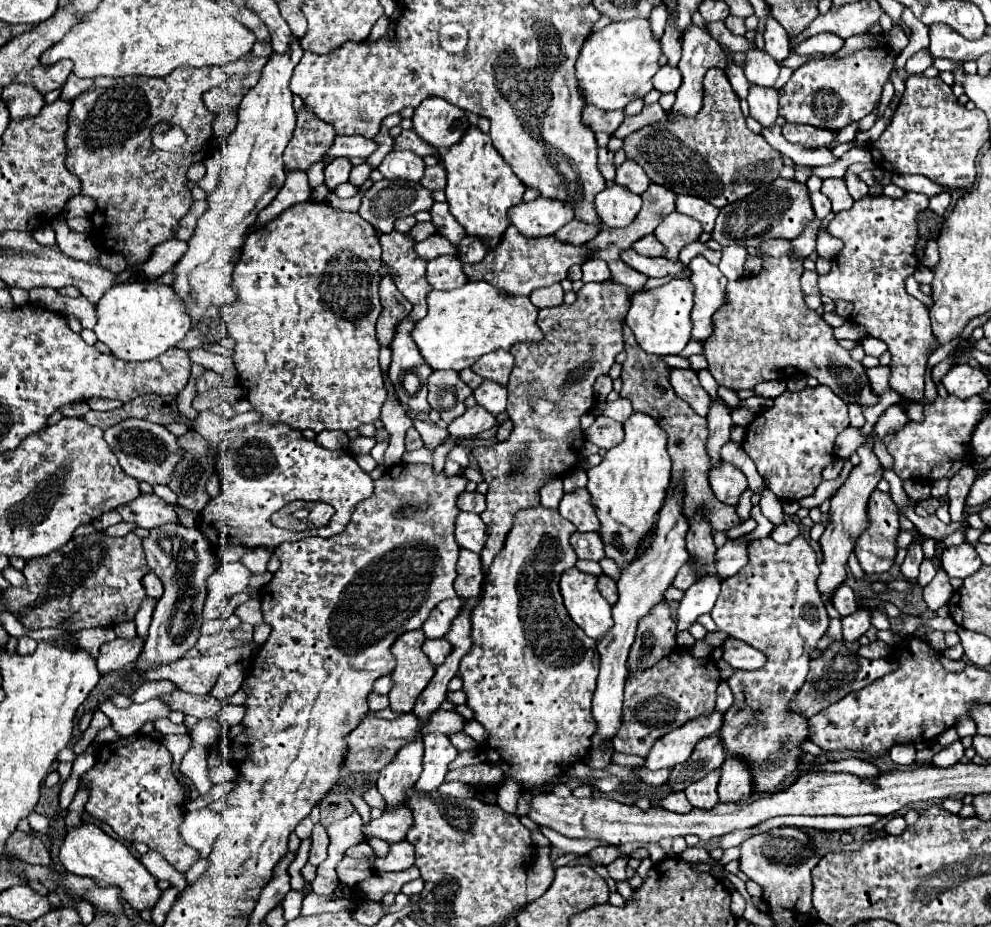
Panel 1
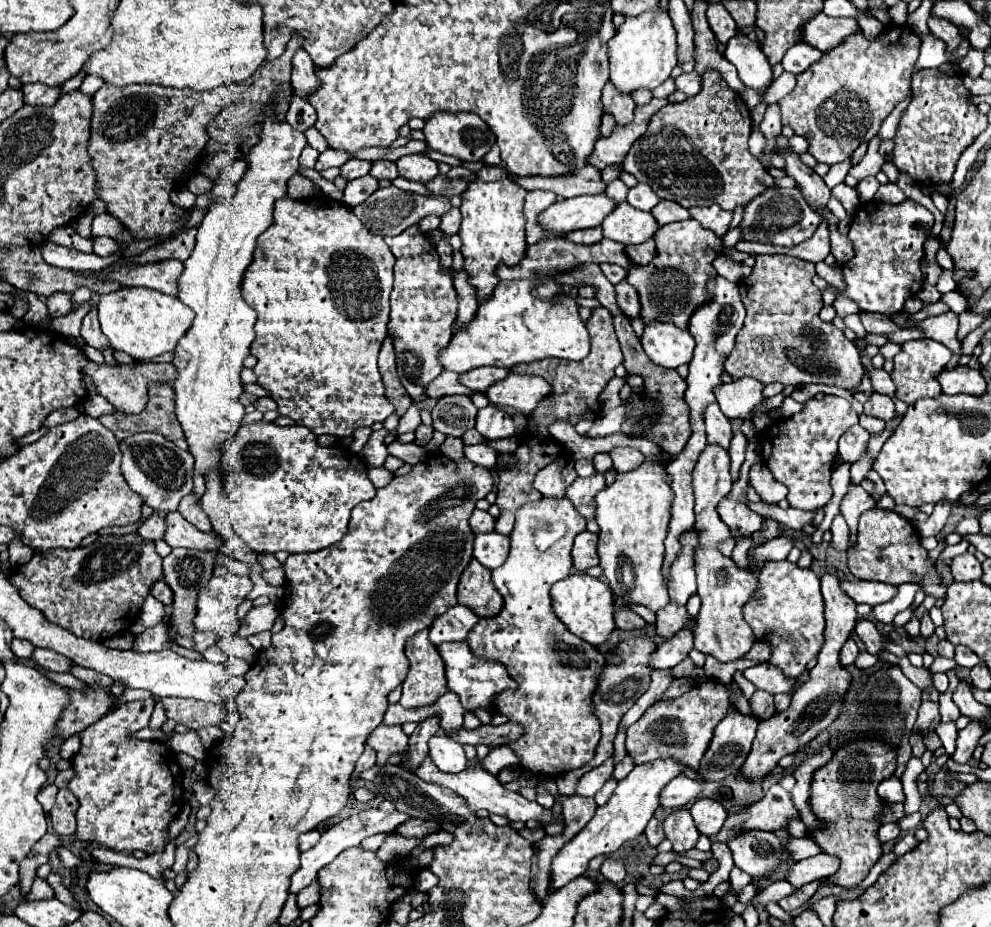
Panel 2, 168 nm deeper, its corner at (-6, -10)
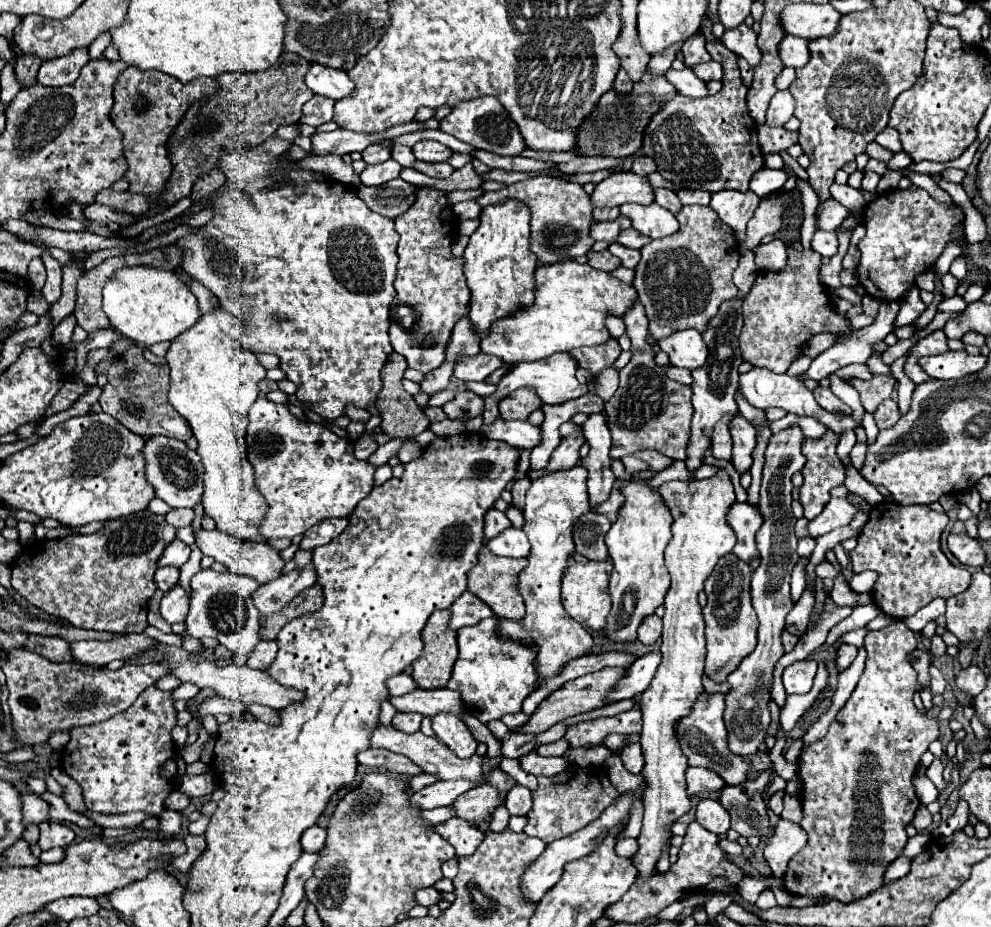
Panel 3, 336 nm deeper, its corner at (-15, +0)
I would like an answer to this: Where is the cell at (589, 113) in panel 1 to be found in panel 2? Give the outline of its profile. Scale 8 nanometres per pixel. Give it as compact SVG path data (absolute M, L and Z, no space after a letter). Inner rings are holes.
M608 81L604 85L602 101L604 101L604 111L610 111L616 117L618 125L626 125L632 121L632 113L634 113L636 103L634 103L632 95L618 91L612 81Z

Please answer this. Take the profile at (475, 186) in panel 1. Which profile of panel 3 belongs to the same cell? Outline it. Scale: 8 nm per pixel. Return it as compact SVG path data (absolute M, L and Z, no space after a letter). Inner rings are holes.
M505 199L503 203L483 207L479 221L463 257L465 277L471 289L469 317L479 335L485 337L495 319L519 309L523 303L533 303L533 271L537 269L537 259L529 245L531 211L523 201Z

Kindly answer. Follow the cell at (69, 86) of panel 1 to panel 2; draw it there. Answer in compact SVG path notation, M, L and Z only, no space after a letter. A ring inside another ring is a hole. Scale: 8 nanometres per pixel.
M88 75L88 77L84 79L80 91L86 93L86 95L92 95L92 93L98 91L102 85L104 85L104 79L102 79L102 77L98 77L98 75Z

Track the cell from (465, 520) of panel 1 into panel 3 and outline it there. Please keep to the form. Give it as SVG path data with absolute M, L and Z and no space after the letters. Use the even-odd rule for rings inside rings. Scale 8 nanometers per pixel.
M509 527L507 531L499 533L495 539L489 539L487 547L495 555L503 555L503 557L527 557L529 555L529 539L523 529L515 529L515 527Z

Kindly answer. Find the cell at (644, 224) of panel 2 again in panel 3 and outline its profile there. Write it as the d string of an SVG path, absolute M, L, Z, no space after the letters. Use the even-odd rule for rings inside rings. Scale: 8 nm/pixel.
M627 203L619 207L619 211L621 215L631 219L633 229L637 229L641 235L647 235L651 239L673 235L679 229L675 215L671 215L665 207L659 207L657 203L651 203L651 205Z

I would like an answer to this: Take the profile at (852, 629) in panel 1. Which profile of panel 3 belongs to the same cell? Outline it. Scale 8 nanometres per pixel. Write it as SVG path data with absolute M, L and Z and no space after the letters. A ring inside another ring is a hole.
M841 645L839 651L837 651L837 667L839 667L839 671L847 669L853 663L855 657L857 657L857 647L855 645Z

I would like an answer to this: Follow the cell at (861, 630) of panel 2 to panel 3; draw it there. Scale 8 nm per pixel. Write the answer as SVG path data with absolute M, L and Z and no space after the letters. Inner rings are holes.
M903 621L891 623L879 631L869 631L865 635L865 671L853 695L831 723L829 733L821 741L809 745L799 757L799 777L803 779L801 827L809 833L809 843L789 861L785 873L789 893L813 897L823 895L843 903L861 899L883 885L881 877L885 867L895 861L907 845L909 837L905 825L911 823L913 813L919 807L911 777L915 775L915 767L929 743L939 737L937 721L913 705L917 671L909 663L909 653L915 645L915 633Z

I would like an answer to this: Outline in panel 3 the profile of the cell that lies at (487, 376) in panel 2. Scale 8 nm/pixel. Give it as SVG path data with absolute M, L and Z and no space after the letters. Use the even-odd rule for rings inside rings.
M479 353L477 357L461 357L457 367L455 367L455 377L461 381L485 381L493 371L503 367L503 361L493 357L493 355L483 355Z

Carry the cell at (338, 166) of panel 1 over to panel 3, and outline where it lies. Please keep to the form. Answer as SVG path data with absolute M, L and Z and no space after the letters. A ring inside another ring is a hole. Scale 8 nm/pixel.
M371 145L371 147L367 147L365 151L363 151L363 161L367 163L367 165L377 165L377 163L383 163L383 161L387 161L391 157L391 149L387 149L387 147L381 147L381 145Z

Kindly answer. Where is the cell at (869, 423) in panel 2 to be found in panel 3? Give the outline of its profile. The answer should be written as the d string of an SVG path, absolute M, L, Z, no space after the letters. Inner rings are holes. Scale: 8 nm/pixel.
M875 375L871 381L853 379L849 385L853 385L859 391L861 405L865 407L865 411L873 413L879 407L879 403L891 395L895 379L893 377L877 377Z

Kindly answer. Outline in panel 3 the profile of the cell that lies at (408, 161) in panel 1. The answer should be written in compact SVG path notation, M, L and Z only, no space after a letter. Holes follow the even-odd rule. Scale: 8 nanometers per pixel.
M419 141L413 147L413 155L425 163L439 163L439 161L447 161L453 155L453 151L437 141Z

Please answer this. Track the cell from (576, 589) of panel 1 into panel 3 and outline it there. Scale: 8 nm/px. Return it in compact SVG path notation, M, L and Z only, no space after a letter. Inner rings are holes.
M589 561L585 565L581 563L573 563L565 575L563 575L563 585L561 585L561 603L565 607L565 611L577 621L581 623L585 629L593 629L593 631L601 631L605 627L607 615L611 613L611 595L607 595L607 579L613 571L611 561L603 561L603 563L595 563Z

